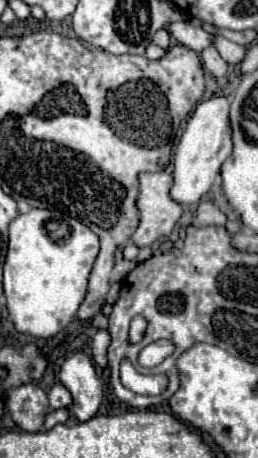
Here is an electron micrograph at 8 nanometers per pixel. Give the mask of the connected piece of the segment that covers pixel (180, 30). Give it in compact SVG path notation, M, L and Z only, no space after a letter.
M175 21L169 23L169 33L171 37L175 37L177 43L189 47L195 53L201 53L205 47L209 47L213 43L213 35L207 33L205 29L197 29L193 27L189 21Z

